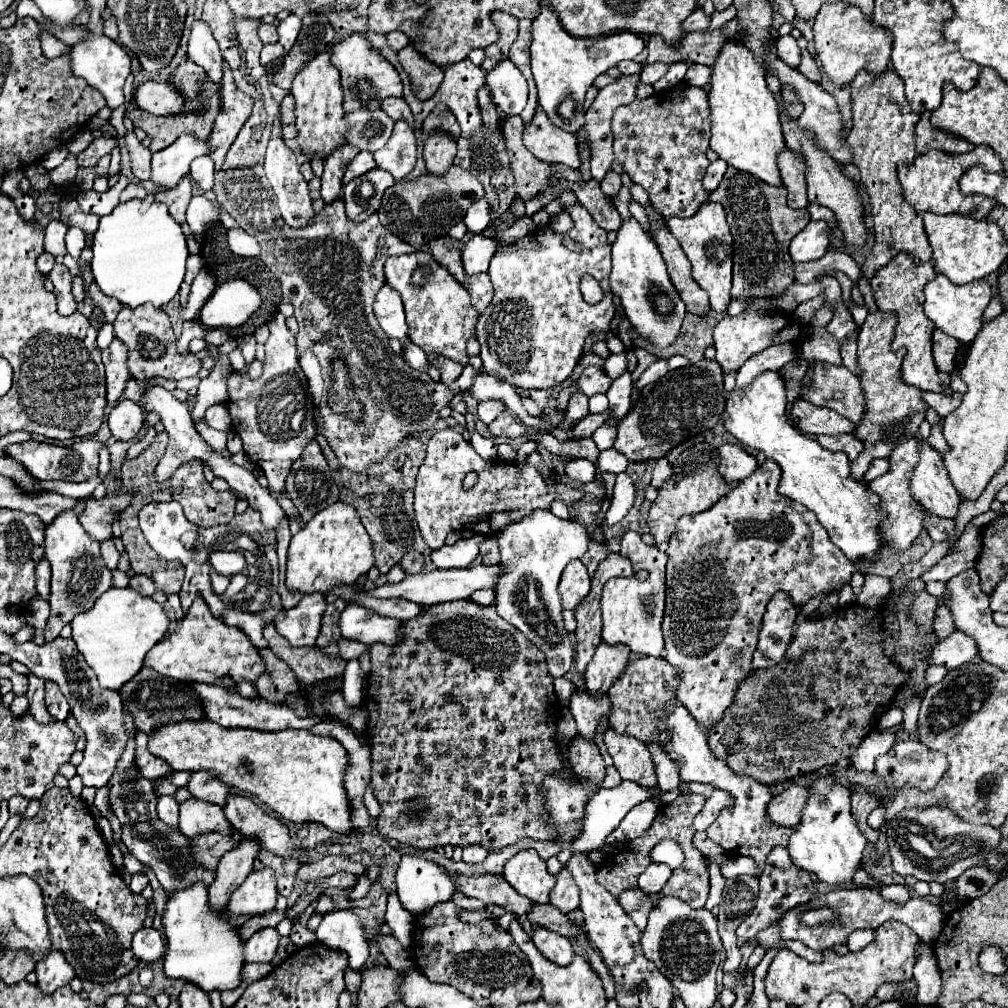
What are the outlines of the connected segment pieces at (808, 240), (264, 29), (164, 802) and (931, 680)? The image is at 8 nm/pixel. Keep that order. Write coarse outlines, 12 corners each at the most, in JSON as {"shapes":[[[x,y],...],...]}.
{"shapes":[[[810,221],[790,243],[796,263],[820,259],[828,223]],[[260,25],[258,37],[262,43],[276,43],[274,25]],[[158,797],[158,817],[178,827],[178,801]],[[940,665],[926,669],[926,685],[940,683],[946,673]]]}

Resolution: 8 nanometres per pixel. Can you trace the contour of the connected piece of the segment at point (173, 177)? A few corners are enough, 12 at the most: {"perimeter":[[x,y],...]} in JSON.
{"perimeter":[[180,135],[152,155],[150,181],[172,189],[208,143]]}

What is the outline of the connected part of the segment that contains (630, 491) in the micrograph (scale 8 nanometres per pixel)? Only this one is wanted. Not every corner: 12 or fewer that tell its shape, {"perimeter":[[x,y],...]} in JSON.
{"perimeter":[[618,473],[612,505],[606,511],[608,525],[618,523],[634,503],[634,483]]}

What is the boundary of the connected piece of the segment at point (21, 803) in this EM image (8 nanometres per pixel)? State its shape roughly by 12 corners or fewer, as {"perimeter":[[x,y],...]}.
{"perimeter":[[14,795],[8,801],[8,809],[22,815],[26,811],[28,799]]}

